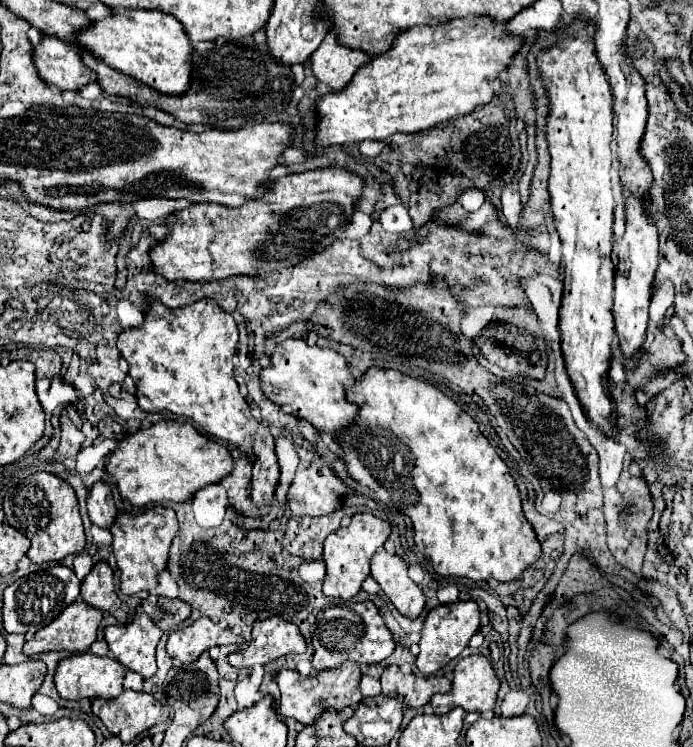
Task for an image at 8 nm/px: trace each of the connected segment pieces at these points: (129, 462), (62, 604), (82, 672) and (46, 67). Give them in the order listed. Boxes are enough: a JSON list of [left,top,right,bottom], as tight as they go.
[[106,419,232,507],[2,565,80,633],[54,653,124,699],[32,37,96,91]]

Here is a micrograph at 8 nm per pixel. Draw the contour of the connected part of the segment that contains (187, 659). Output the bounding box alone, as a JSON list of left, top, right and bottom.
[166,617,232,663]

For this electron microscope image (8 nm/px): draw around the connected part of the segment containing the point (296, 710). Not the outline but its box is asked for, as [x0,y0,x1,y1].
[276,661,362,725]

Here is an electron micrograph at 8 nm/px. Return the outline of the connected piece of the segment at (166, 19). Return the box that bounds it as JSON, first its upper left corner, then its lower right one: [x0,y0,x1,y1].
[76,9,192,95]

